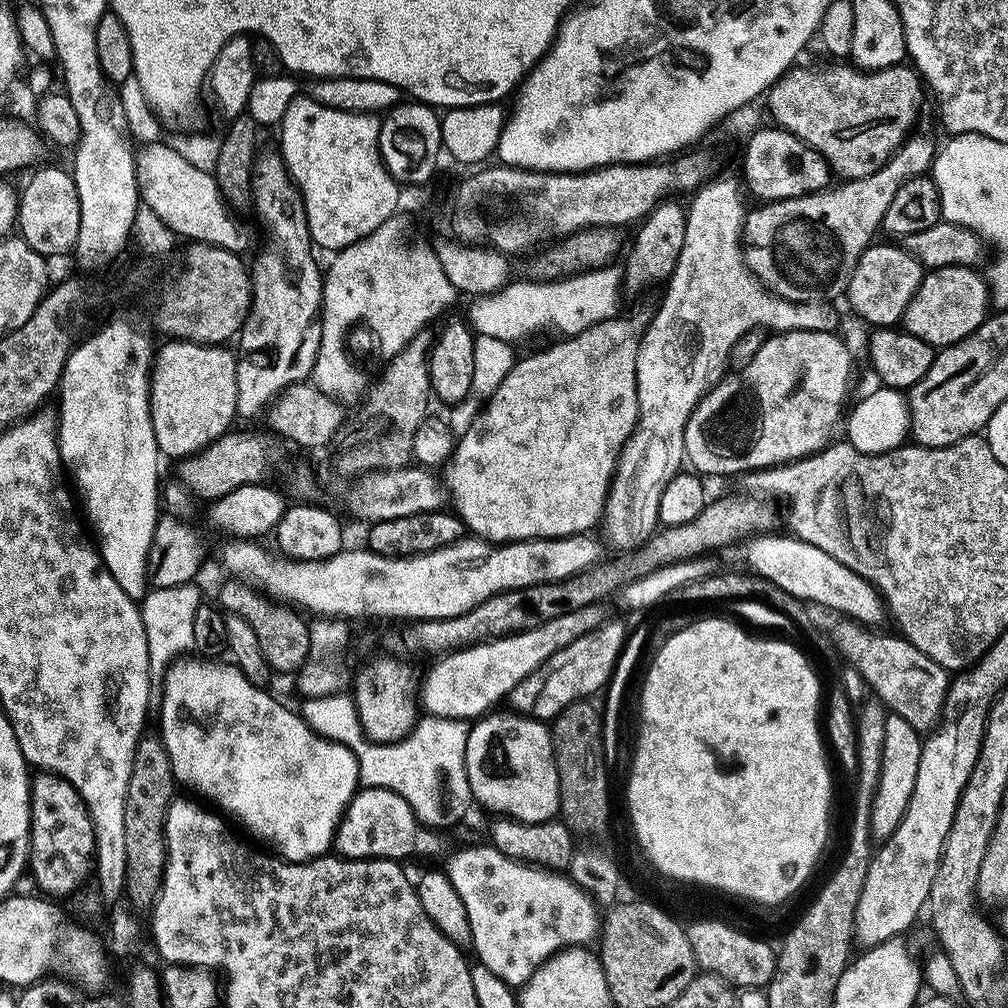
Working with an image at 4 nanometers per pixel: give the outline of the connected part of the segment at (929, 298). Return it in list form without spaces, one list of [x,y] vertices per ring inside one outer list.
[[[956,265],[929,269],[901,316],[901,329],[933,348],[957,344],[968,337],[990,312],[990,289],[987,279],[978,272],[973,267]]]

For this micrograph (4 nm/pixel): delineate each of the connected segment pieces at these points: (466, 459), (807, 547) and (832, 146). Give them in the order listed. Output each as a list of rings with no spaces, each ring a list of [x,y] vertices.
[[[655,303],[636,305],[624,317],[617,314],[611,320],[603,320],[586,330],[560,338],[557,344],[528,356],[525,360],[517,359],[506,378],[502,379],[495,394],[486,401],[486,407],[479,411],[473,425],[466,434],[457,439],[456,451],[442,468],[442,483],[446,489],[447,499],[455,515],[463,520],[465,527],[479,539],[495,545],[510,544],[514,541],[533,539],[552,539],[554,537],[579,536],[593,531],[592,527],[601,523],[604,514],[604,503],[608,497],[608,487],[612,485],[612,476],[616,473],[616,459],[624,448],[624,443],[636,428],[638,418],[638,390],[636,389],[636,359],[640,349],[640,339],[649,328],[656,315]]]
[[[759,534],[745,539],[744,560],[748,563],[749,573],[774,582],[786,594],[807,602],[809,605],[821,604],[833,608],[841,617],[851,618],[857,624],[880,626],[886,620],[886,605],[879,592],[868,581],[863,580],[854,570],[842,566],[838,558],[830,558],[826,550],[818,550],[805,540],[798,540],[791,534]]]
[[[832,62],[829,68],[793,66],[768,89],[771,123],[796,135],[825,159],[831,171],[844,180],[861,180],[878,171],[913,131],[912,123],[926,96],[922,77],[915,67],[901,62],[877,72],[866,72],[844,62]]]

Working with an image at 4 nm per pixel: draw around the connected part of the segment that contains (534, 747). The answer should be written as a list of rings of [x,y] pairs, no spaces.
[[[493,710],[477,719],[466,738],[466,774],[472,799],[496,816],[541,824],[557,819],[560,783],[549,725],[511,710]]]

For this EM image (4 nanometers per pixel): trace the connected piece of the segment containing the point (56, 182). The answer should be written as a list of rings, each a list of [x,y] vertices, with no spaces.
[[[37,167],[31,173],[33,176],[29,178],[24,192],[22,188],[19,193],[18,232],[39,256],[53,258],[75,249],[80,229],[80,207],[71,171],[44,167]]]

